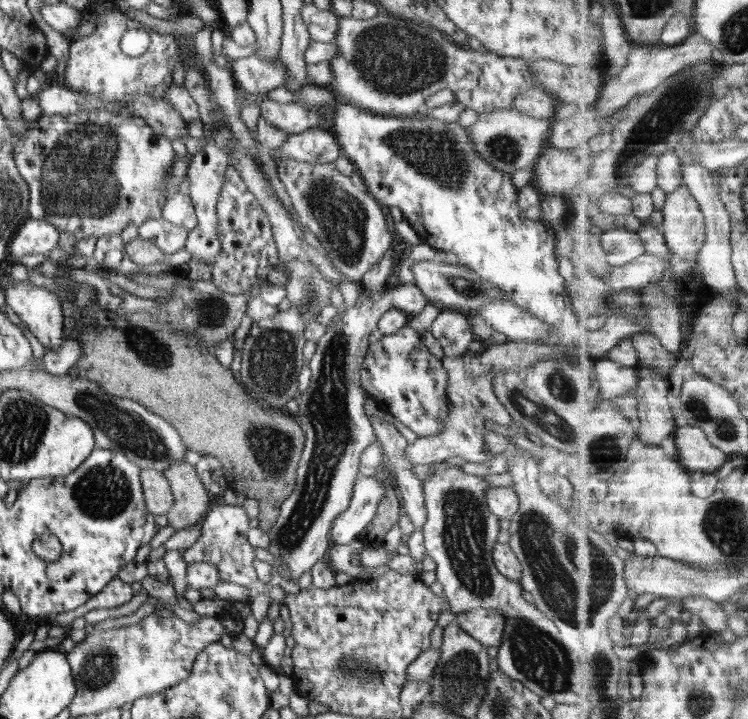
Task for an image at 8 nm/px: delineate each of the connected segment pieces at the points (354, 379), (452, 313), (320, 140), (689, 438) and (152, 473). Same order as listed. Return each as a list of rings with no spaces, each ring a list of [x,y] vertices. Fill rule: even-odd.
[[[396,284],[384,291],[378,299],[372,299],[366,293],[360,293],[356,304],[341,315],[341,320],[327,327],[325,335],[317,342],[314,356],[307,362],[311,370],[310,385],[305,392],[298,396],[300,413],[297,417],[305,434],[302,457],[298,462],[297,483],[292,494],[284,500],[279,510],[274,526],[267,531],[269,543],[267,551],[280,558],[287,566],[287,571],[272,570],[274,577],[282,576],[286,580],[295,581],[308,572],[322,558],[331,545],[330,530],[336,516],[348,508],[352,498],[353,486],[360,477],[359,459],[362,452],[377,443],[374,428],[369,417],[365,414],[364,399],[366,393],[360,381],[360,369],[364,357],[368,352],[369,338],[373,338],[373,331],[377,332],[377,320],[392,308],[405,311],[409,315],[418,314],[427,305],[427,298],[415,284]]]
[[[441,308],[429,330],[439,342],[446,356],[462,356],[469,352],[470,342],[476,339],[468,325],[469,315],[454,309]]]
[[[318,126],[291,134],[279,146],[281,156],[309,163],[333,163],[342,156],[341,146],[327,126]]]
[[[693,424],[679,430],[676,445],[682,464],[691,472],[717,474],[732,458],[730,453],[718,448],[702,428]]]
[[[142,469],[140,480],[148,512],[154,516],[170,512],[175,498],[166,475],[155,469]]]

